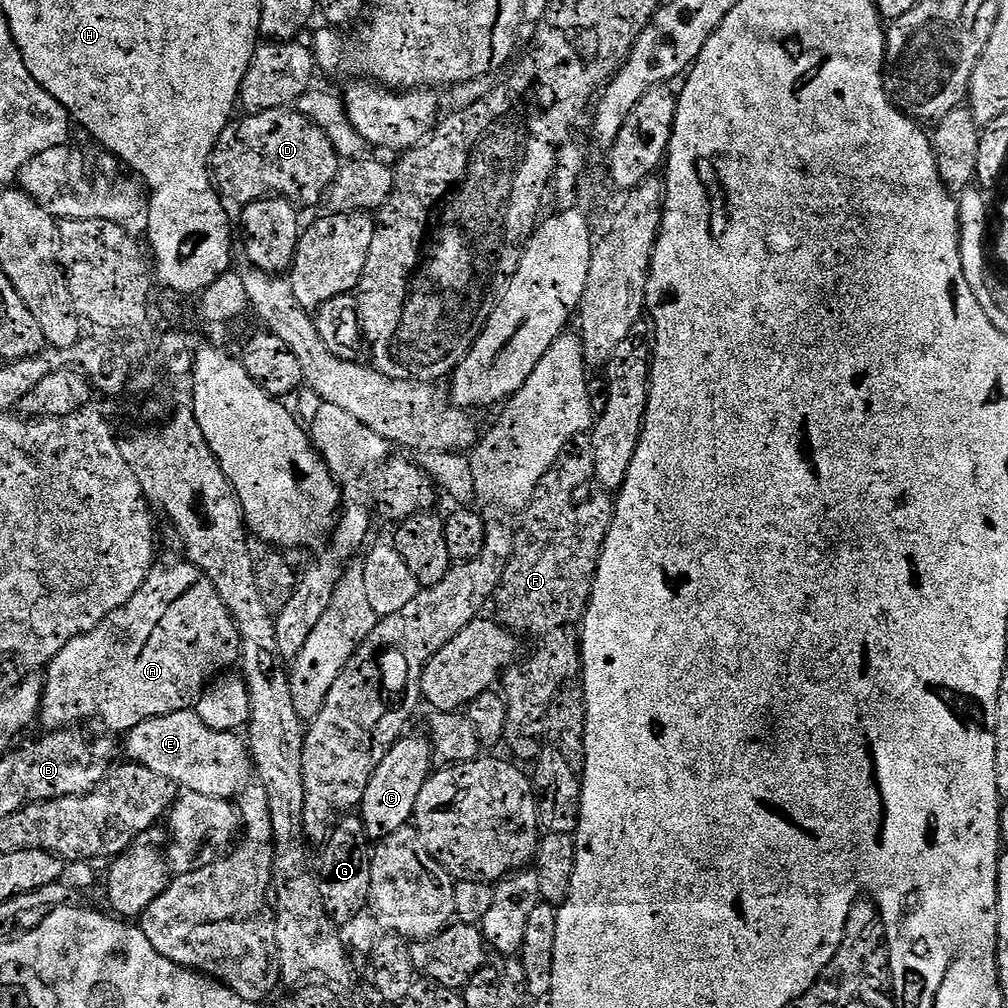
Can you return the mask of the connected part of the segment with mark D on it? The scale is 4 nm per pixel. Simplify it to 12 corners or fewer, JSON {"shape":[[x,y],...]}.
{"shape":[[287,107],[229,122],[210,171],[225,201],[321,203],[341,156]]}

